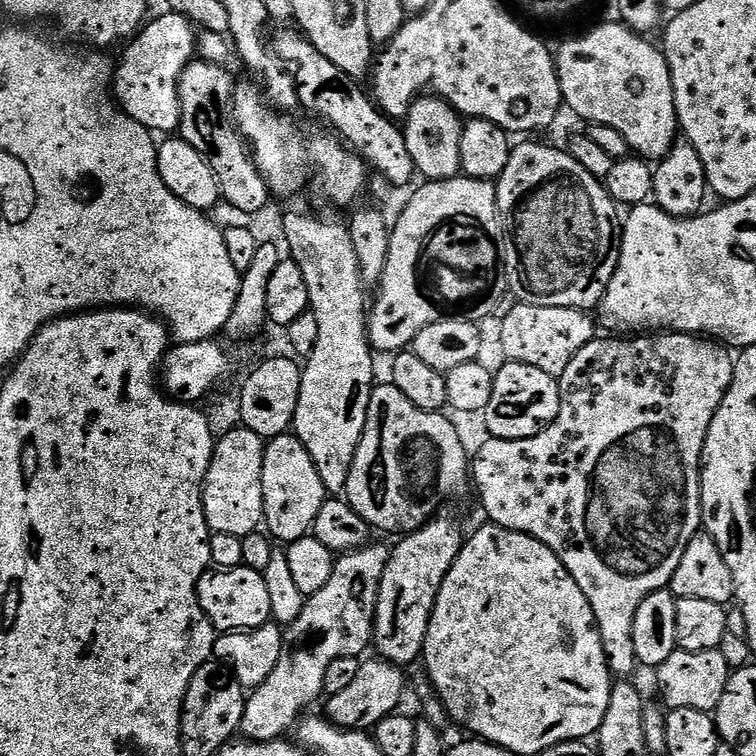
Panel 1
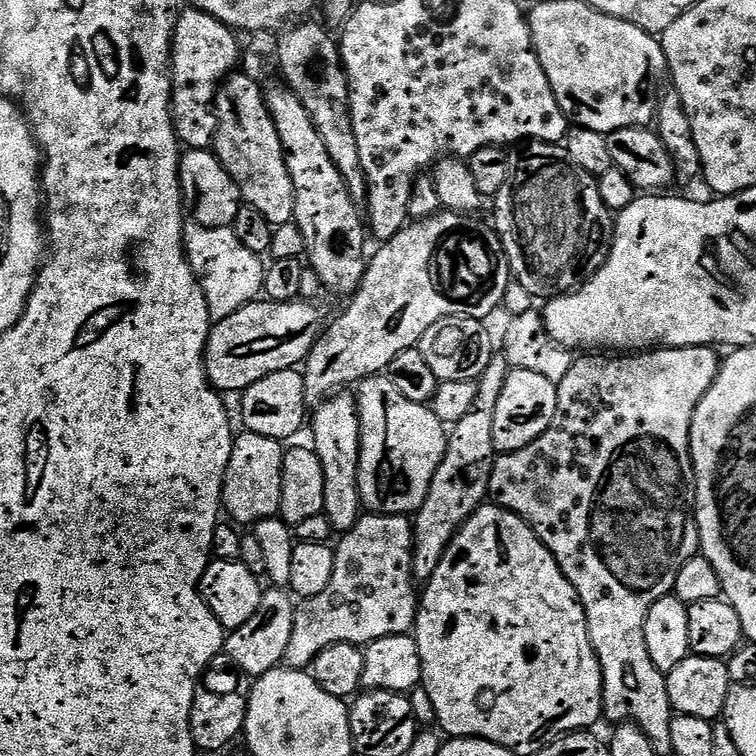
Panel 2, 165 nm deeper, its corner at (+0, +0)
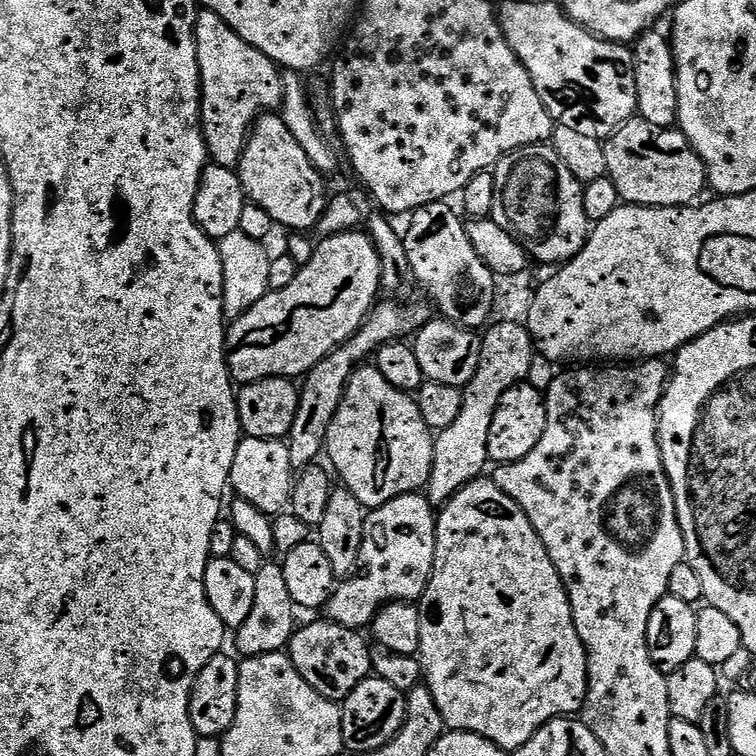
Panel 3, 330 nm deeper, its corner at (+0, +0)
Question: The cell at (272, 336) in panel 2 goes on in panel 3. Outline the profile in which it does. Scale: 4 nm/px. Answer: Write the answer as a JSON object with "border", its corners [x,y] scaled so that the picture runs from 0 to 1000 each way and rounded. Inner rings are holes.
{"border":[[[472,304],[470,307],[450,307],[446,312],[431,312],[422,320],[425,323],[419,325],[418,335],[407,345],[401,345],[397,361],[392,364],[389,373],[384,373],[384,378],[378,378],[366,386],[354,385],[331,410],[325,410],[319,418],[313,418],[306,425],[304,433],[299,439],[299,448],[302,451],[302,488],[307,493],[308,504],[313,509],[321,511],[324,508],[335,508],[343,503],[358,503],[361,497],[393,500],[392,497],[398,496],[397,499],[401,499],[403,495],[411,492],[421,479],[430,476],[443,460],[448,460],[450,456],[466,448],[475,439],[481,425],[492,417],[492,410],[500,401],[497,390],[501,389],[503,384],[505,386],[505,356],[503,353],[503,336],[497,329],[497,324],[492,320],[491,312]]]}

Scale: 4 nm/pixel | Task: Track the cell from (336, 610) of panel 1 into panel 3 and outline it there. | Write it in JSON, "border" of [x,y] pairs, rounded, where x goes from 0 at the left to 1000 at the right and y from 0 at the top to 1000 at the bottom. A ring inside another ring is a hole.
{"border":[[[542,651],[538,656],[528,656],[511,664],[503,672],[493,672],[484,683],[484,702],[476,724],[475,757],[459,763],[460,767],[448,774],[431,800],[433,819],[459,831],[481,833],[491,827],[509,799],[525,796],[550,796],[566,782],[566,771],[571,767],[578,741],[577,693],[579,677],[565,655],[556,651]]]}

